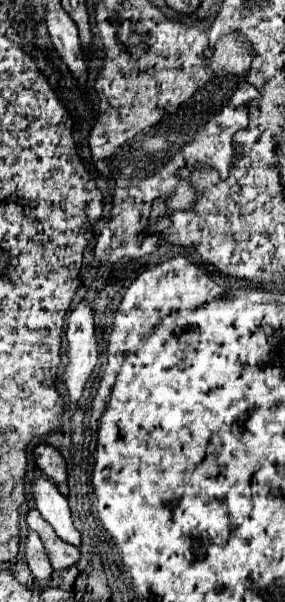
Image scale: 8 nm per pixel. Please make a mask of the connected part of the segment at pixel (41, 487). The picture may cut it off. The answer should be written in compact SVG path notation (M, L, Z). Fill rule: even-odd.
M44 477L34 481L32 491L34 491L36 509L54 527L56 535L78 547L82 539L80 539L78 529L72 523L72 513L70 513L66 497L60 495L56 485L50 479L44 479Z

